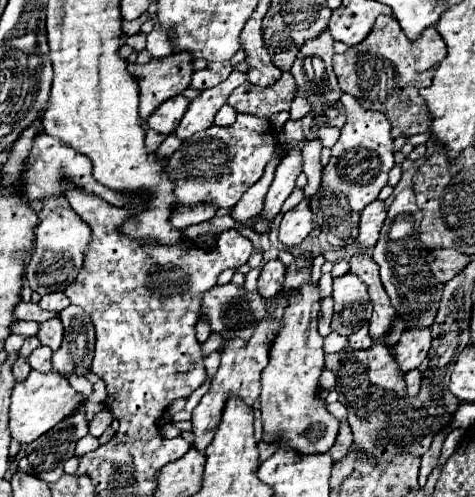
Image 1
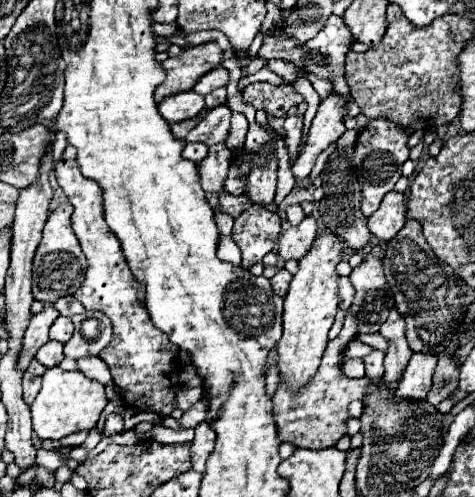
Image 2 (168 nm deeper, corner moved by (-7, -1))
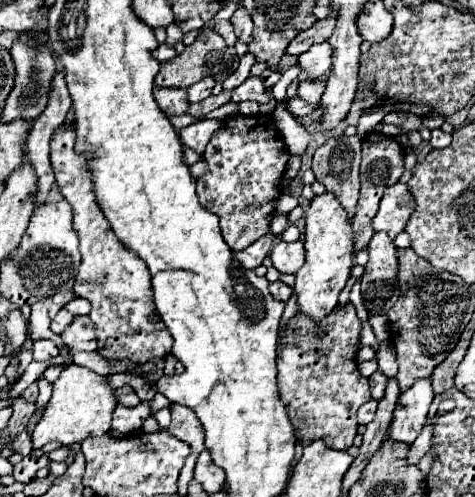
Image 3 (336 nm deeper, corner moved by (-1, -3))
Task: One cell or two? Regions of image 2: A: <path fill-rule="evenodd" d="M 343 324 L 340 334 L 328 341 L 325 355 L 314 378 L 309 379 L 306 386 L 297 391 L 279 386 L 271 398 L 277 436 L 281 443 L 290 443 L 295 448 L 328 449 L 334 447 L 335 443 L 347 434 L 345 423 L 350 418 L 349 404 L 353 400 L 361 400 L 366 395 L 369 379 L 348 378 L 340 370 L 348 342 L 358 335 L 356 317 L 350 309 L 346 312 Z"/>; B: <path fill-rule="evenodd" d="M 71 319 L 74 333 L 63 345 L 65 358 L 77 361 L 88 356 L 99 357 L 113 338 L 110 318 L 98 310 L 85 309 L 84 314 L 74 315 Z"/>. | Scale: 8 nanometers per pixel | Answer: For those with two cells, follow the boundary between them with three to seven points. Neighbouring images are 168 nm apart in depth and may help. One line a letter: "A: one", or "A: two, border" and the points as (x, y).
A: one
B: one

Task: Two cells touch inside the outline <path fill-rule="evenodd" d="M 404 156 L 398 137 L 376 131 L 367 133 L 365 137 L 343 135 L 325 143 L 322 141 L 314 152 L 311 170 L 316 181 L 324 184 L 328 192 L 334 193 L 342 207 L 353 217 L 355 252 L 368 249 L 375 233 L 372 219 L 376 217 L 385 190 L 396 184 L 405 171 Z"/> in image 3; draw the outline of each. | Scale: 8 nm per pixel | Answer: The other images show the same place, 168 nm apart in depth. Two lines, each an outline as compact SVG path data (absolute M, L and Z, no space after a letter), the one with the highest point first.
M376 131L369 132L367 136L363 137L362 159L359 169L361 188L355 215L352 216L353 229L356 235L355 252L368 249L375 233L372 227L372 219L376 217L385 190L389 186L396 184L405 171L404 156L405 152L398 137L386 136Z
M343 135L335 140L330 140L325 143L323 141L320 142L311 160L311 170L315 174L316 181L324 184L328 192L334 193L339 203L342 203L342 207L351 216L355 215L355 208L361 188L359 169L362 159L362 147L363 137L360 135Z

